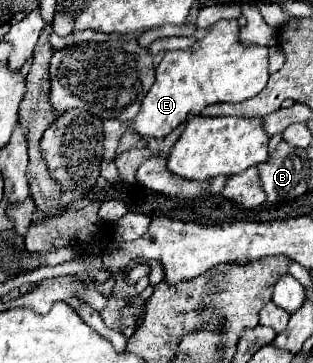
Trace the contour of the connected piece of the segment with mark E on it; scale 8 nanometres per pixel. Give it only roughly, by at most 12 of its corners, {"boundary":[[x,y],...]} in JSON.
{"boundary":[[220,19],[168,51],[132,131],[164,137],[268,81],[268,49]]}

